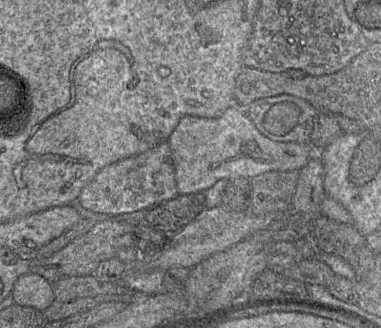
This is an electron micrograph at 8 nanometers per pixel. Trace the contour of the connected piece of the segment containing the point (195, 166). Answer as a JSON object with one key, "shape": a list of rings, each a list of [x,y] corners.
{"shape":[[[239,104],[217,118],[182,117],[167,142],[173,154],[180,195],[204,192],[220,179],[252,179],[268,171],[300,170],[316,151],[311,144],[267,138],[255,127],[246,108]]]}

